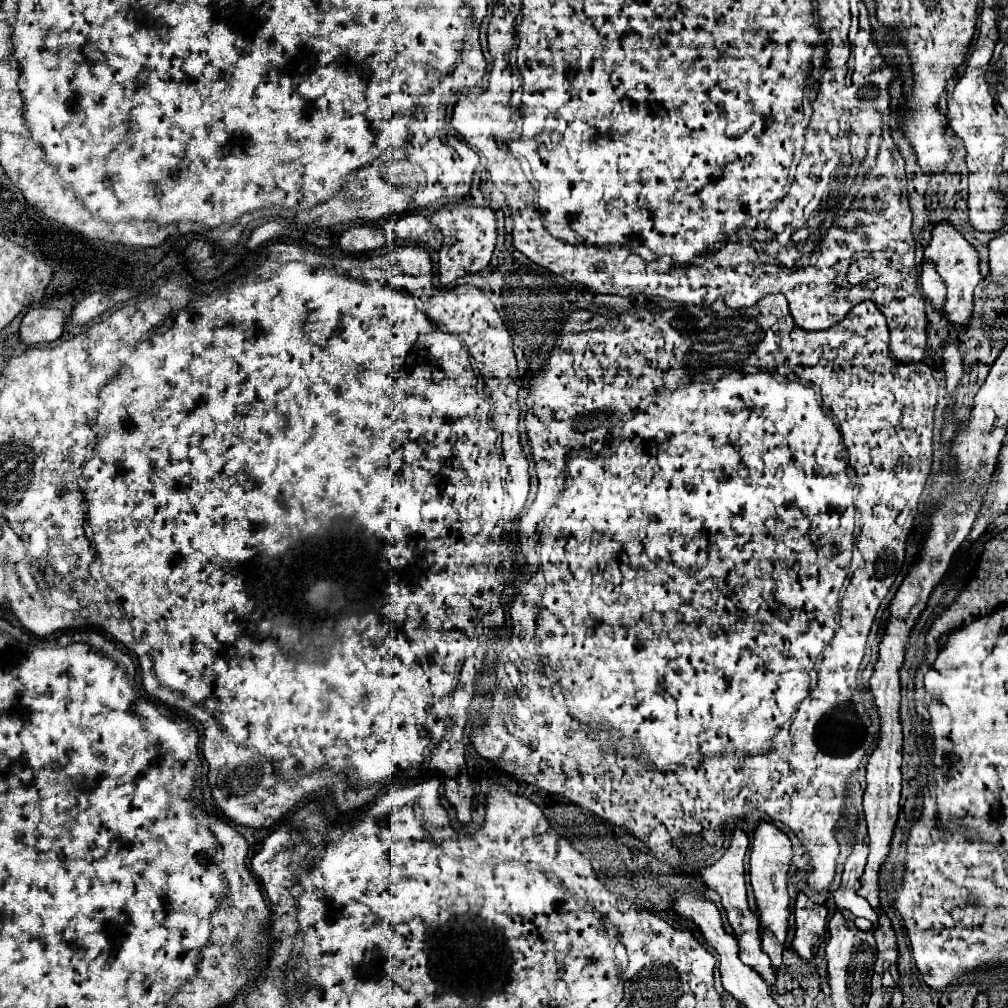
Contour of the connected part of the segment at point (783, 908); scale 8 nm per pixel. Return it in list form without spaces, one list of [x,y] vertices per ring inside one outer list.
[[[762,821],[754,833],[754,841],[752,841],[752,861],[758,867],[750,867],[750,883],[752,883],[752,891],[754,891],[754,899],[756,899],[756,907],[758,907],[758,917],[760,917],[760,941],[762,941],[762,951],[772,959],[772,969],[778,971],[780,963],[782,963],[782,949],[784,949],[784,941],[786,941],[786,933],[788,933],[788,869],[790,869],[790,859],[792,859],[792,847],[790,847],[790,839],[776,829],[772,823]]]

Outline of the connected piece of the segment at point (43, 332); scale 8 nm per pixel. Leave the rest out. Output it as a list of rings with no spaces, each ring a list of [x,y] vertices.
[[[36,307],[22,317],[20,341],[22,343],[46,343],[56,341],[62,335],[66,315],[60,309]]]

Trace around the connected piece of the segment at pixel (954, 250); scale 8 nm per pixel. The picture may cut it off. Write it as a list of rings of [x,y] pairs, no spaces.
[[[946,221],[938,223],[932,231],[930,245],[924,251],[924,257],[934,263],[934,269],[946,283],[946,299],[942,313],[958,329],[966,329],[968,321],[972,317],[972,307],[974,307],[974,289],[980,283],[982,275],[978,269],[978,253],[972,249],[972,245]]]

